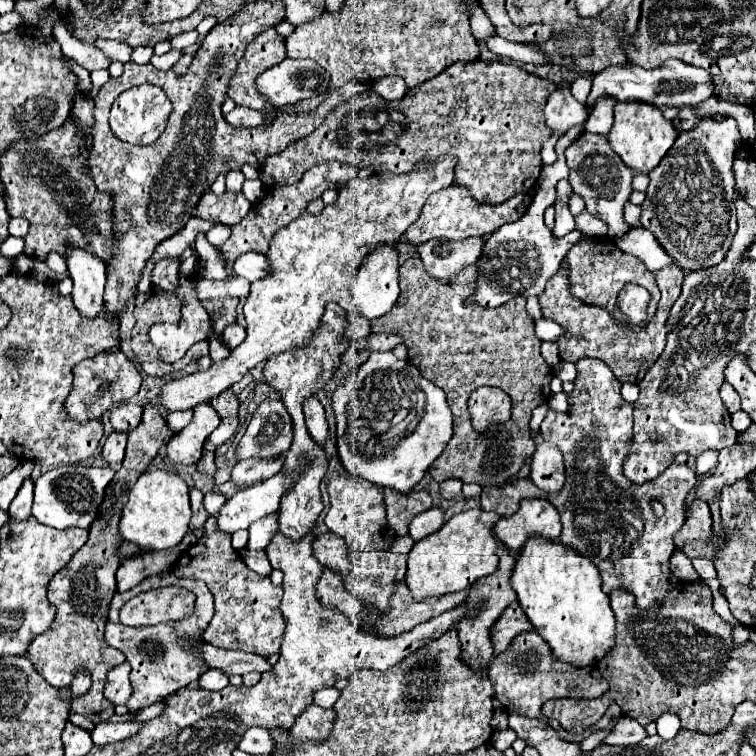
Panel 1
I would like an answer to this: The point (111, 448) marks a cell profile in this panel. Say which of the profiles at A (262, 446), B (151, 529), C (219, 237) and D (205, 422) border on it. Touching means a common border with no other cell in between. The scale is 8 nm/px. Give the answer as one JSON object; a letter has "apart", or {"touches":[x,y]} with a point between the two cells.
{"A":"apart","B":"apart","C":"apart","D":"apart"}

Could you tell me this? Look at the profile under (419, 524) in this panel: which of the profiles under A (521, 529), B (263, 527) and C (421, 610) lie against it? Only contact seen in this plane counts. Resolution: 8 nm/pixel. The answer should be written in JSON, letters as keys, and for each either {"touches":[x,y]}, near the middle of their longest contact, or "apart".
{"A":"apart","B":"apart","C":"apart"}

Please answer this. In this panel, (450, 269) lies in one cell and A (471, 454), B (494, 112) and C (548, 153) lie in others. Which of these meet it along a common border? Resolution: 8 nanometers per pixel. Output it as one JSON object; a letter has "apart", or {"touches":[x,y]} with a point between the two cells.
{"A":{"touches":[438,279]},"B":"apart","C":"apart"}

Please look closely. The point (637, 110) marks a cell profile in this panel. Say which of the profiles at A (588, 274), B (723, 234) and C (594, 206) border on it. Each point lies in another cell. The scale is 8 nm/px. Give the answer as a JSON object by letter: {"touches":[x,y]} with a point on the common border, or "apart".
{"A":"apart","B":{"touches":[664,155]},"C":{"touches":[619,155]}}

